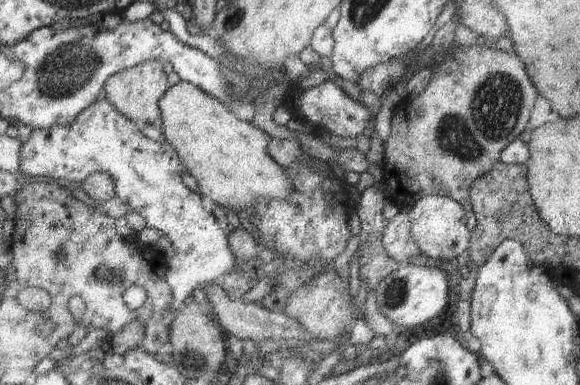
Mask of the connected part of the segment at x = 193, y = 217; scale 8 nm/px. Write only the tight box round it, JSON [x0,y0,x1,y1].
[22,99,238,315]

